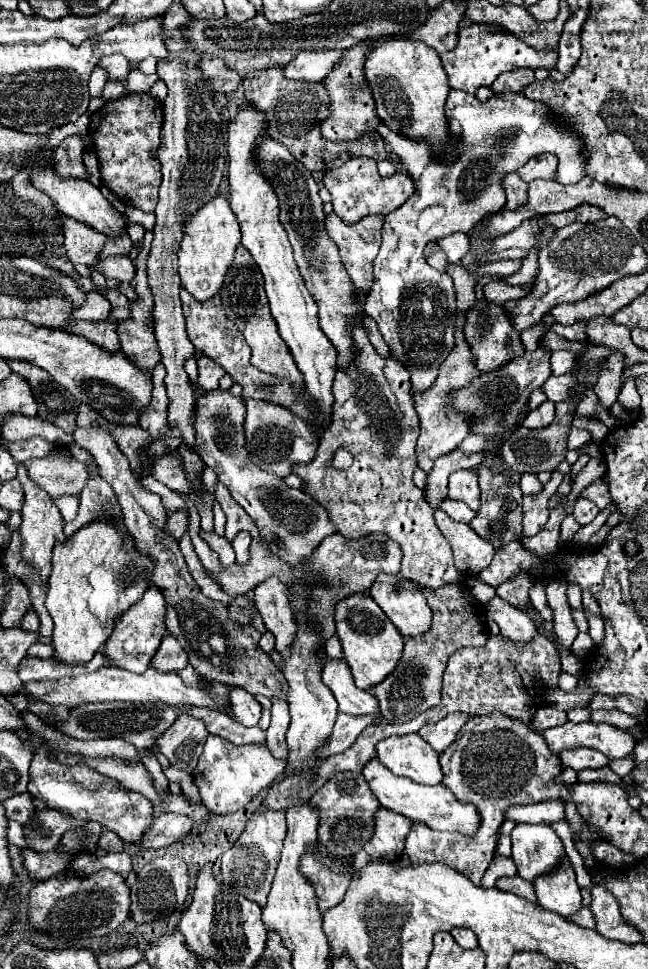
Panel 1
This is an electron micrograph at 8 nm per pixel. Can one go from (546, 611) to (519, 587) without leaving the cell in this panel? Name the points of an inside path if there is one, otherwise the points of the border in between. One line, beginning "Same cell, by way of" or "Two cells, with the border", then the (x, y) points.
Two cells, with the border (533, 583), (533, 586), (530, 588), (530, 603), (535, 609), (538, 610), (541, 617)

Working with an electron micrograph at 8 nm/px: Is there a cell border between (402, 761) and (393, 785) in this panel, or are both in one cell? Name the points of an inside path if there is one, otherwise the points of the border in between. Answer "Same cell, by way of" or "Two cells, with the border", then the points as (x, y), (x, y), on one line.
Two cells, with the border (377, 759), (396, 776), (403, 776), (423, 785), (438, 785), (442, 783)

